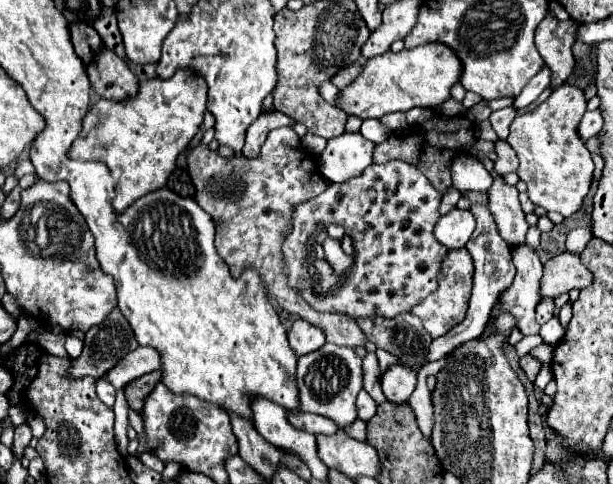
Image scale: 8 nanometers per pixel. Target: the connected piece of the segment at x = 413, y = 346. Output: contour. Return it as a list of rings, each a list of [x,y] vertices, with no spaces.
[[[406,312],[398,318],[360,318],[356,320],[366,338],[378,348],[400,358],[412,372],[418,372],[428,356],[432,336],[426,334],[420,318]]]

